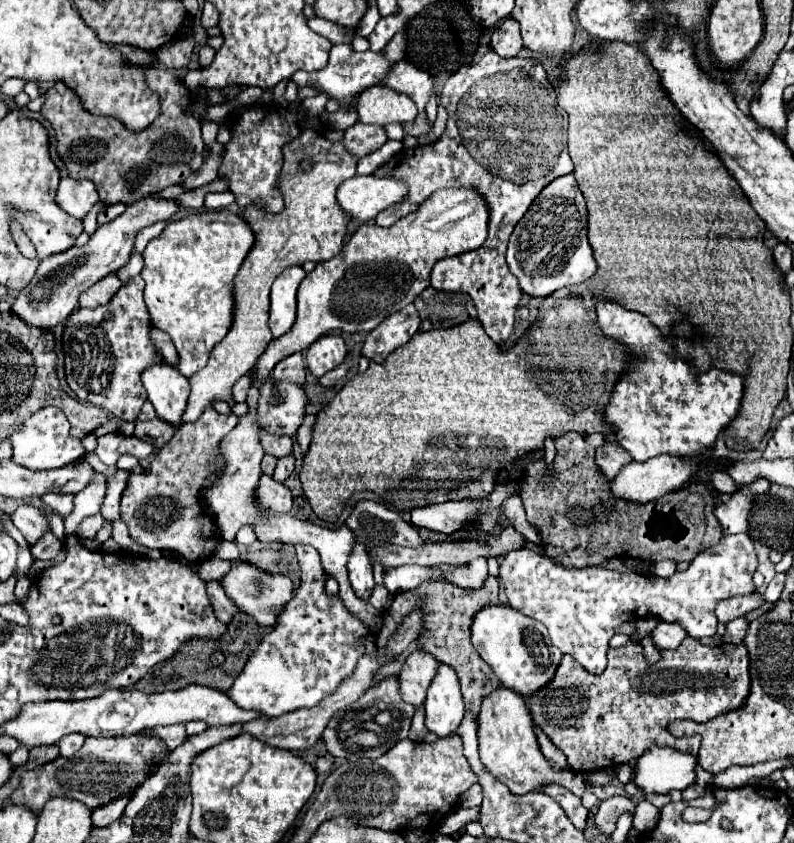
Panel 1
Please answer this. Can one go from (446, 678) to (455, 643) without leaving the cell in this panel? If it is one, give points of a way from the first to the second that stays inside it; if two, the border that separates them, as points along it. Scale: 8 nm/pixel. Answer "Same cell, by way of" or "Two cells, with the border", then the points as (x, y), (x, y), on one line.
Two cells, with the border (440, 664), (451, 666), (457, 673), (466, 713)

